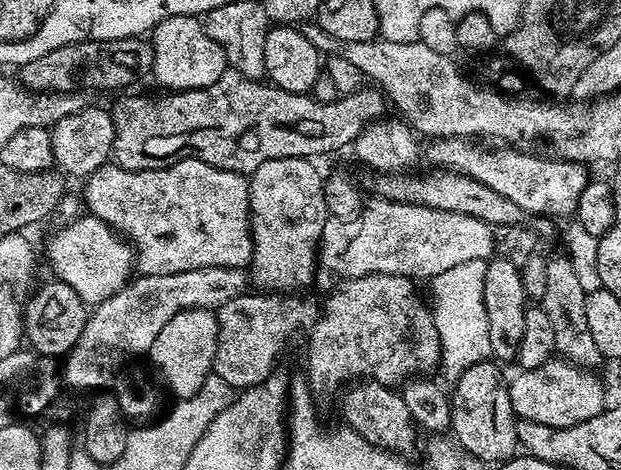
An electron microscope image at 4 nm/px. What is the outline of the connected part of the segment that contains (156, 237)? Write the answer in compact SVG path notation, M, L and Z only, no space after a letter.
M180 160L169 164L166 168L152 168L151 170L139 170L132 172L126 168L120 168L115 162L110 162L95 170L84 181L85 196L83 204L88 215L97 216L107 226L111 226L121 236L124 236L133 246L135 253L135 268L142 276L151 274L183 274L183 270L199 270L200 268L245 268L253 258L253 235L249 229L249 181L242 173L228 172L225 168L216 168L207 162L198 160Z

